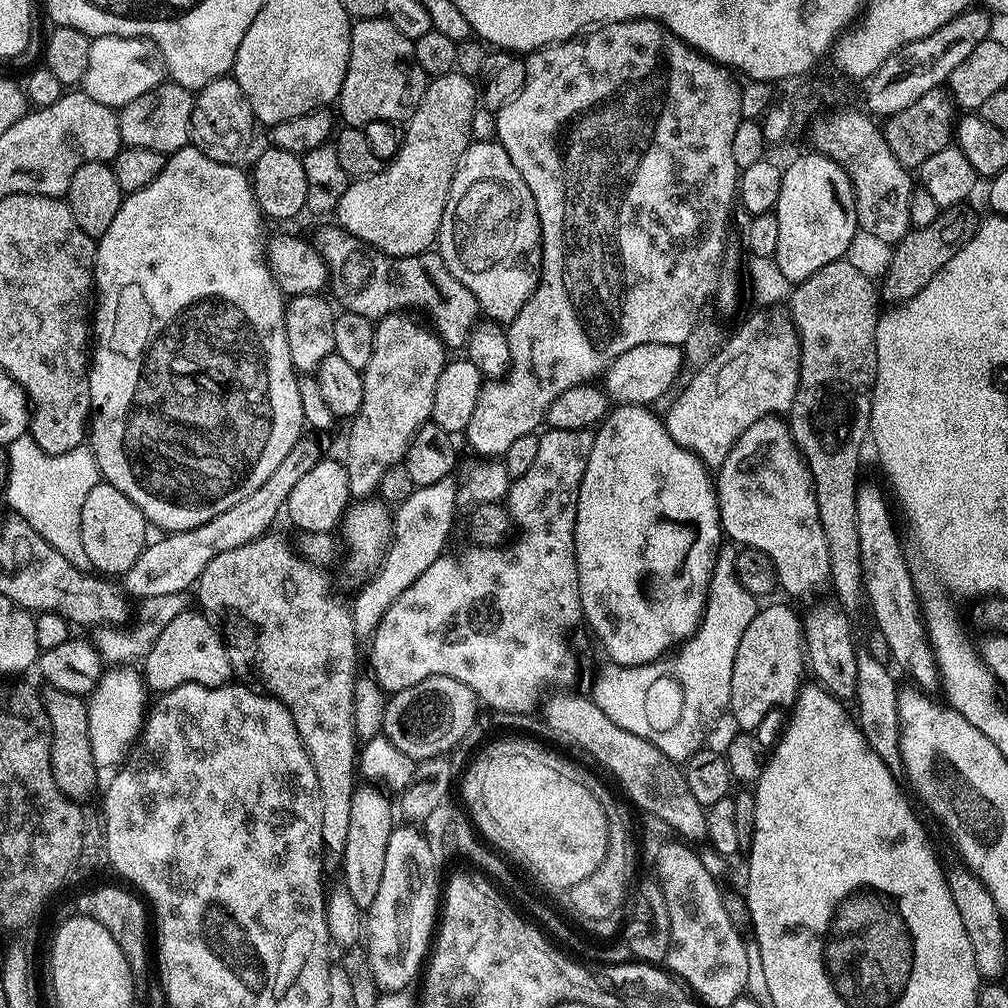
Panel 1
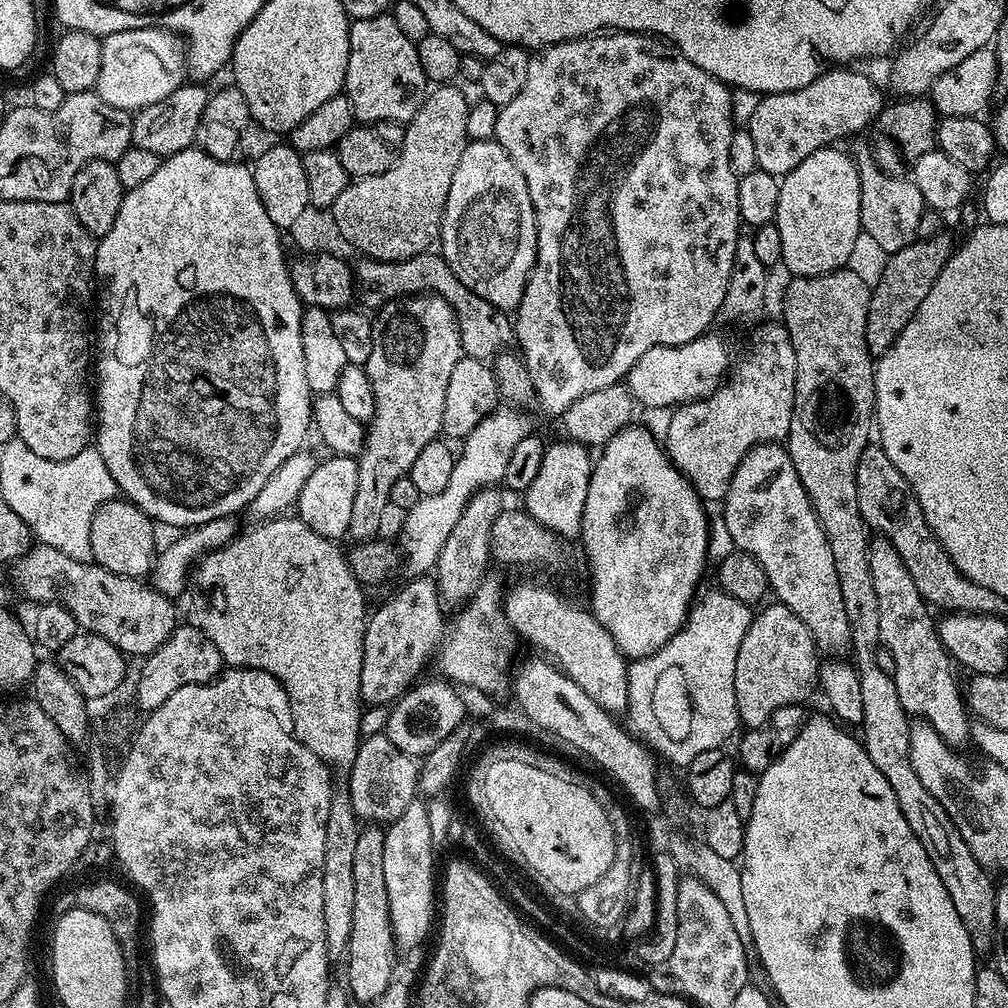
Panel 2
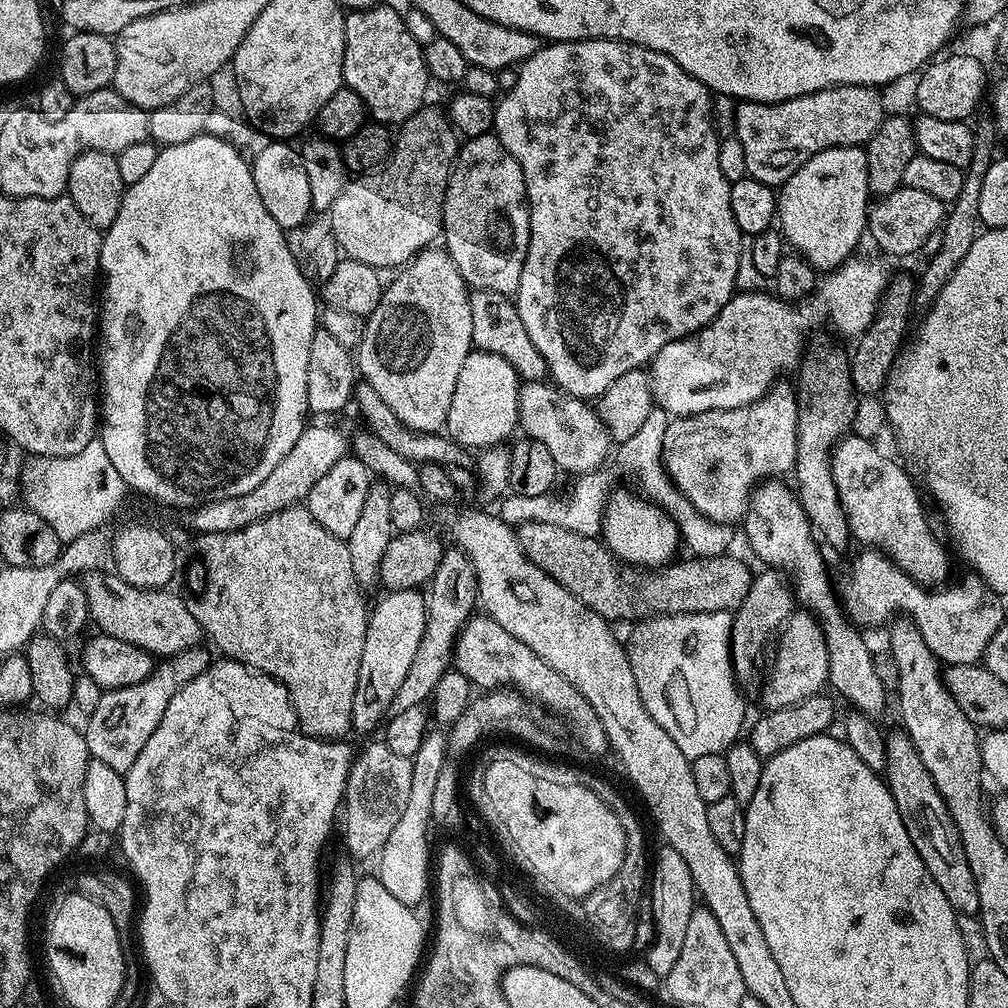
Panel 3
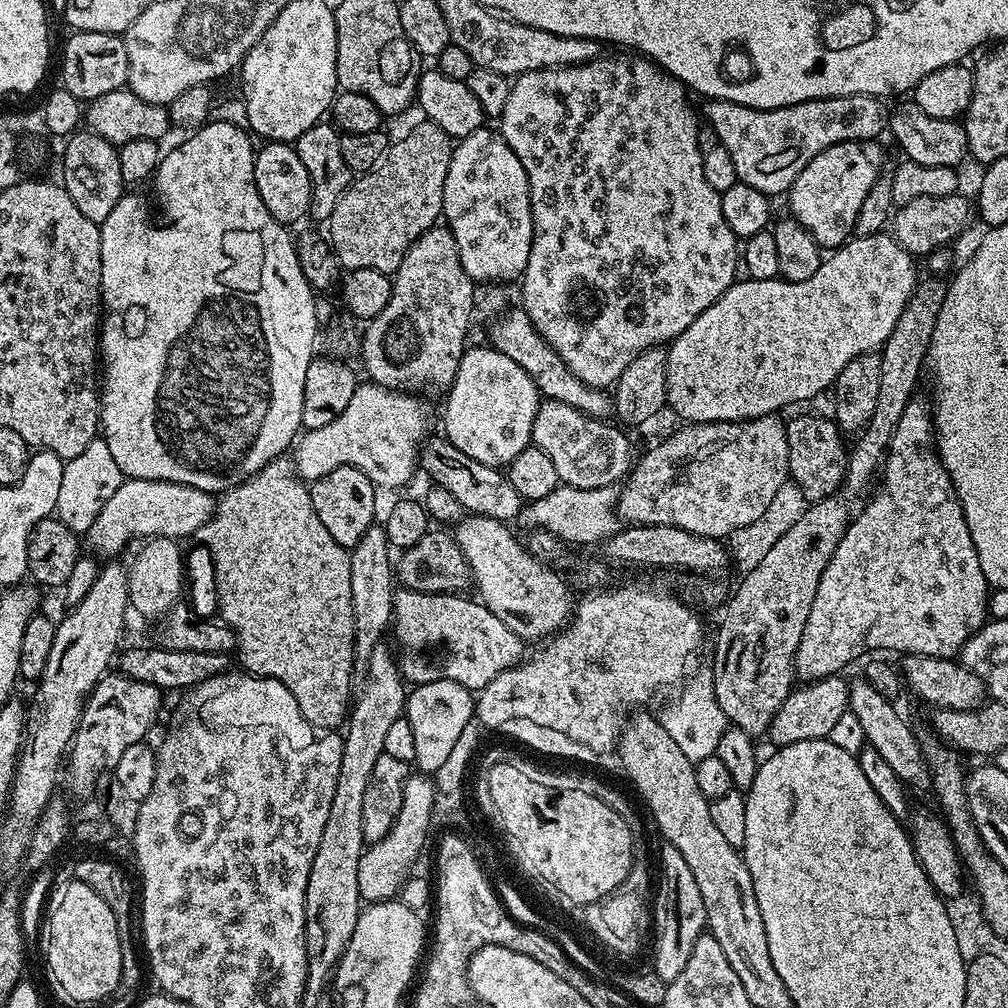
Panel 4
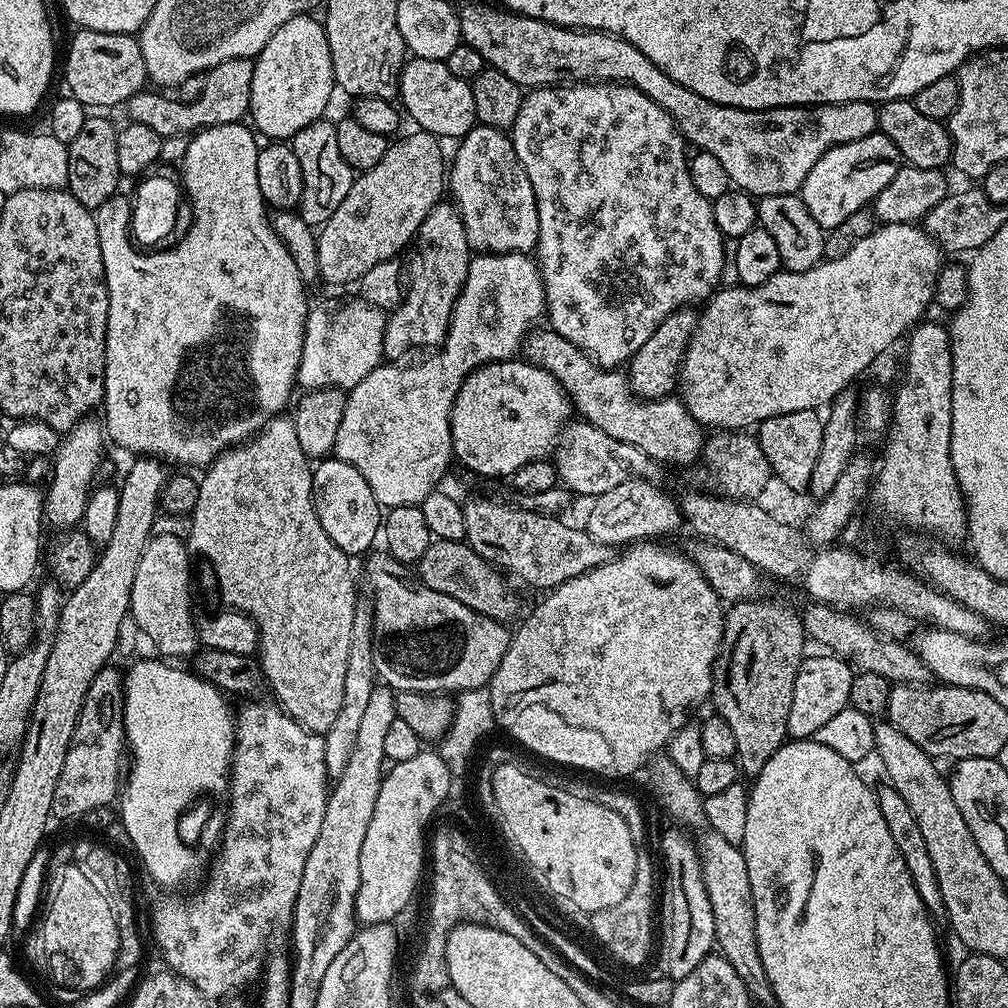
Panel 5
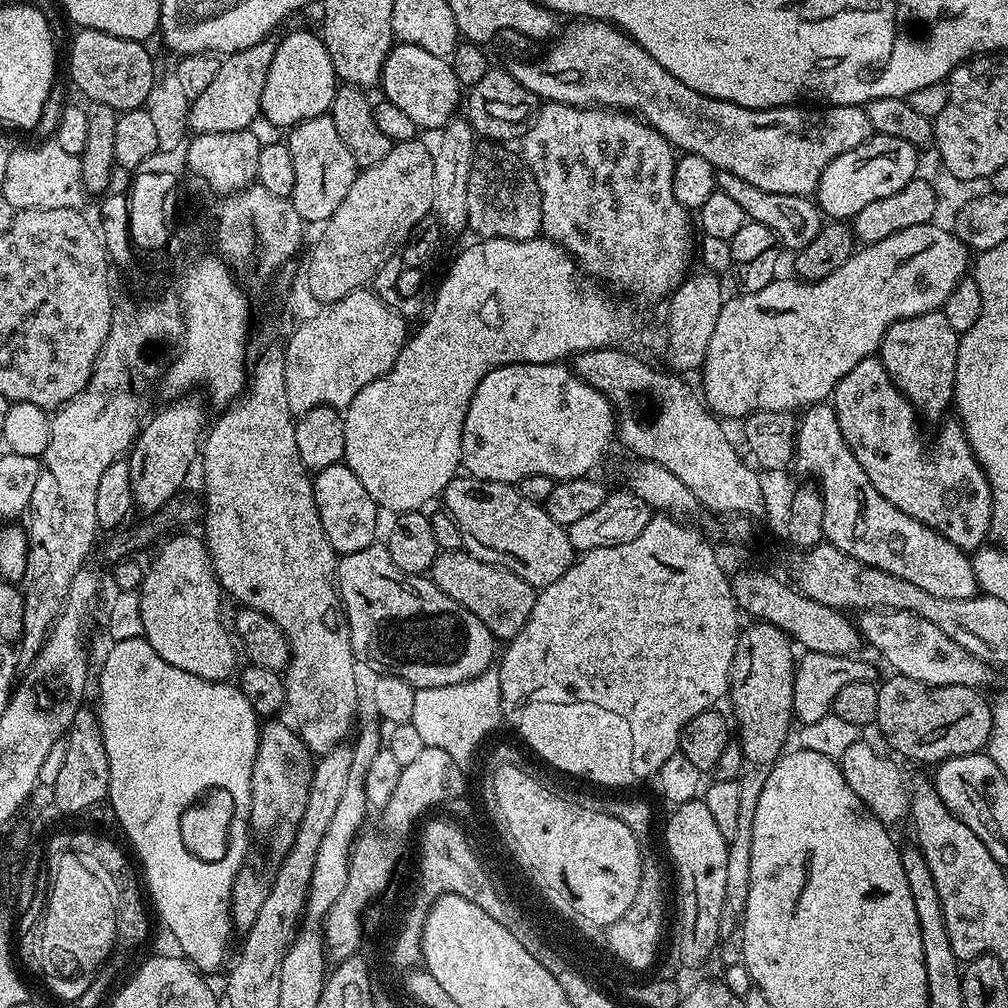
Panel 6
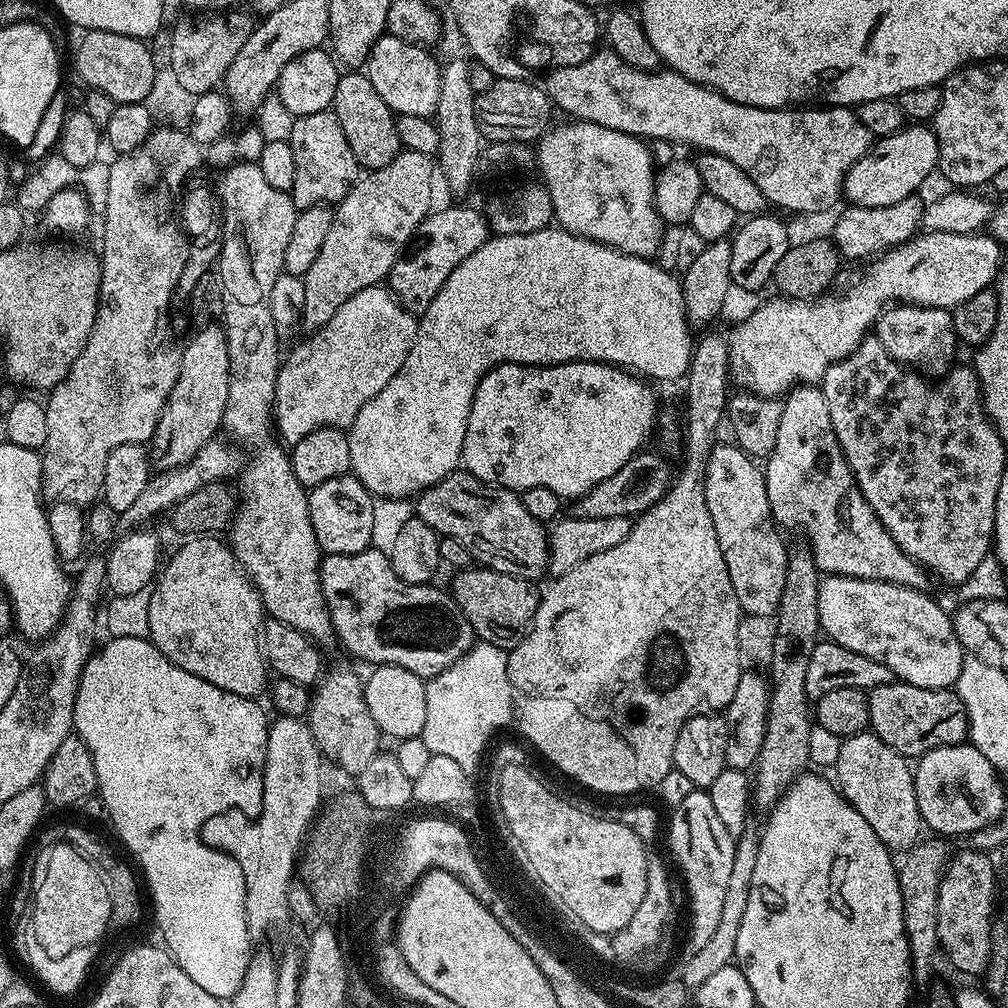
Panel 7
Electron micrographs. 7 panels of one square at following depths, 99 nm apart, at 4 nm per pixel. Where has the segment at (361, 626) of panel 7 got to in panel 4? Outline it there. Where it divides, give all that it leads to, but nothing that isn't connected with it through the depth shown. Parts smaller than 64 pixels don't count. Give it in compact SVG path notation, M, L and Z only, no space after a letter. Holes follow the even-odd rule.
M406 587L397 591L392 603L392 622L390 636L396 639L394 655L400 674L409 685L426 682L458 682L462 686L479 690L494 678L504 675L508 668L519 664L522 659L522 641L506 622L494 618L494 614L479 599L467 600L464 594L445 594L443 592L415 592Z

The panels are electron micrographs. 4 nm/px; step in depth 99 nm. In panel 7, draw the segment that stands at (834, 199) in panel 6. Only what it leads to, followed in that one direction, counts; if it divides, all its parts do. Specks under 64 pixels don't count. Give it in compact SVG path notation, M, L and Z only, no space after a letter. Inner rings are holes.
M905 126L894 134L879 137L866 155L850 166L844 176L843 199L857 208L894 206L902 198L917 195L928 175L937 171L939 162L938 142L931 127Z

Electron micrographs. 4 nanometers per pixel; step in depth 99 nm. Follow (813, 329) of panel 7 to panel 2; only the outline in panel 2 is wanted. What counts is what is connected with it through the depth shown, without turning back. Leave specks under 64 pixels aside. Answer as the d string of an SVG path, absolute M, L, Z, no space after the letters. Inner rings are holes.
M705 334L698 337L697 340L691 340L678 346L654 346L650 350L646 350L646 354L642 354L642 358L638 358L638 362L634 362L634 366L626 377L628 389L637 405L644 408L679 406L688 403L689 400L706 398L715 388L719 388L730 368L728 344L722 337L712 335Z

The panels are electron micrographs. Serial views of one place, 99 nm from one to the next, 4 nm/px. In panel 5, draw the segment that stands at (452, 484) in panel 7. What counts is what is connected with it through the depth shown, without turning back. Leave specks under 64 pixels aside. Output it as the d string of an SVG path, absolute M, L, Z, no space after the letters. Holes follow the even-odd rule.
M465 499L463 506L466 522L464 540L468 545L488 563L495 564L505 573L513 572L518 579L525 580L532 588L554 589L562 582L566 582L570 578L578 578L578 574L586 574L590 570L610 562L613 558L613 545L591 540L583 527L571 528L570 525L563 524L565 522L563 519L555 516L534 514L530 510L522 510L515 503L491 504L488 500Z

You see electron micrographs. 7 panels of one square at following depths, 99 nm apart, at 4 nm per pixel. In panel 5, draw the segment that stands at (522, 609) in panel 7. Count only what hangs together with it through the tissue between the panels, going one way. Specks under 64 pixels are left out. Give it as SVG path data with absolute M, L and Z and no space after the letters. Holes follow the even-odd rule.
M433 539L432 545L422 554L418 565L420 580L438 594L450 594L462 606L470 606L478 614L491 620L508 622L516 612L516 596L507 584L505 573L495 564L488 563L464 540Z

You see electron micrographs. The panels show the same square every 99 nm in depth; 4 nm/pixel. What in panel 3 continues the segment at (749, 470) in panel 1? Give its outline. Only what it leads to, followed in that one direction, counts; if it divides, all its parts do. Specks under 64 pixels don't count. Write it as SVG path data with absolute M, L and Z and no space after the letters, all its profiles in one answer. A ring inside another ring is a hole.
M776 478L766 480L752 493L752 500L742 521L744 536L764 566L787 577L799 607L811 612L820 621L826 638L828 684L833 688L831 691L837 697L845 696L855 711L880 718L888 704L888 696L890 700L890 692L882 686L874 670L873 649L868 649L867 642L860 637L861 631L848 619L842 607L834 580L832 584L828 577L828 564L820 553L817 533L800 504L799 496L789 485L787 488L780 483L784 482Z

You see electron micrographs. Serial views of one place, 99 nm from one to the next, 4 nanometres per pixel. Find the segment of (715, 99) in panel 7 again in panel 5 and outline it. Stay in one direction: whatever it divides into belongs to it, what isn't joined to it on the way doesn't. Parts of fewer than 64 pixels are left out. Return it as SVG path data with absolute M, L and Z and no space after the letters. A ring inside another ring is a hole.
M464 4L458 8L460 18L460 38L463 43L474 46L478 54L482 54L485 65L510 78L510 82L520 85L521 89L547 88L549 86L567 86L569 84L629 84L642 94L646 94L662 110L666 110L676 121L676 129L683 134L685 141L693 149L714 154L718 162L726 170L729 181L739 191L747 192L753 198L770 194L799 193L802 182L806 182L806 174L810 174L810 166L839 144L854 142L858 138L866 138L877 131L877 105L871 100L846 102L845 104L817 104L812 107L798 108L763 108L755 112L749 108L735 108L725 104L715 104L702 94L694 94L694 90L686 90L682 82L674 82L670 74L658 70L642 50L630 46L621 36L609 32L596 32L593 28L563 28L538 18L520 16L517 12L509 12L499 6L491 8L488 4Z

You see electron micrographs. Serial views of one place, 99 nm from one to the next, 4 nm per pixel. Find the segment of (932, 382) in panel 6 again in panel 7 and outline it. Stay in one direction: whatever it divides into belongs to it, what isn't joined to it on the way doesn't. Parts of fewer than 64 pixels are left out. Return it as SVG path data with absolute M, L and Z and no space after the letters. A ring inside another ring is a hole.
M917 304L891 305L876 319L874 339L886 346L890 358L925 378L944 376L957 363L958 341L952 313L946 308L927 308Z

